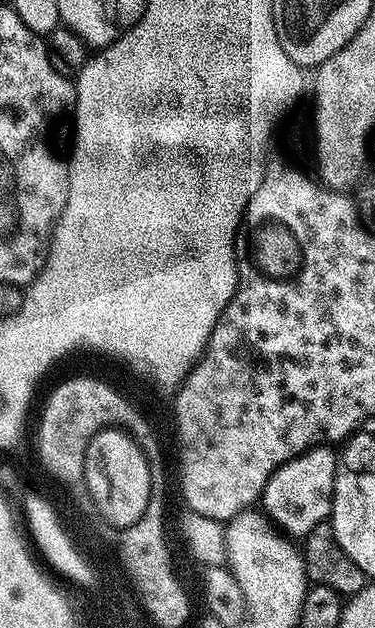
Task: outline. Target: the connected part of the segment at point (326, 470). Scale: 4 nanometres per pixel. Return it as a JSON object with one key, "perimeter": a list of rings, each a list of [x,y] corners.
{"perimeter":[[[331,445],[312,447],[304,454],[283,462],[270,476],[262,495],[262,510],[285,535],[303,539],[314,527],[332,516],[332,493],[336,483],[338,454]]]}

